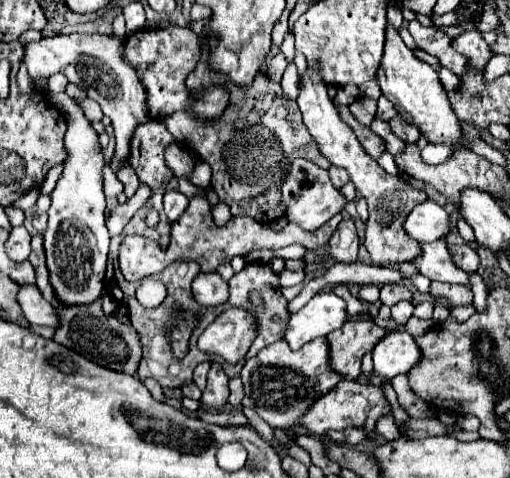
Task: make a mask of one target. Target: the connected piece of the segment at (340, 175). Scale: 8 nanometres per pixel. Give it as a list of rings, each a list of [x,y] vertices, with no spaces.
[[[331,166],[331,168],[329,168],[329,178],[331,178],[331,182],[333,182],[333,186],[335,186],[335,188],[341,188],[343,184],[347,184],[347,182],[349,182],[349,178],[347,178],[345,170],[339,170],[337,166]]]

